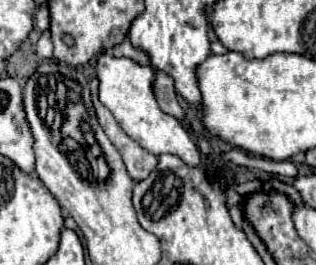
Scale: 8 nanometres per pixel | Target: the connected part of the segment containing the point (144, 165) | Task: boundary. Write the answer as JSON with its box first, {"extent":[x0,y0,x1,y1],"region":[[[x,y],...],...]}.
{"extent":[90,77,158,181],"region":[[[96,77],[90,79],[90,91],[92,91],[92,103],[94,103],[94,109],[96,109],[96,117],[98,117],[100,127],[104,129],[104,133],[108,135],[108,139],[112,141],[112,145],[122,155],[122,161],[124,161],[130,177],[134,181],[142,181],[156,167],[156,163],[158,163],[156,155],[148,153],[134,139],[130,139],[122,131],[122,127],[118,125],[118,121],[114,119],[114,115],[98,101],[98,79]]]}

